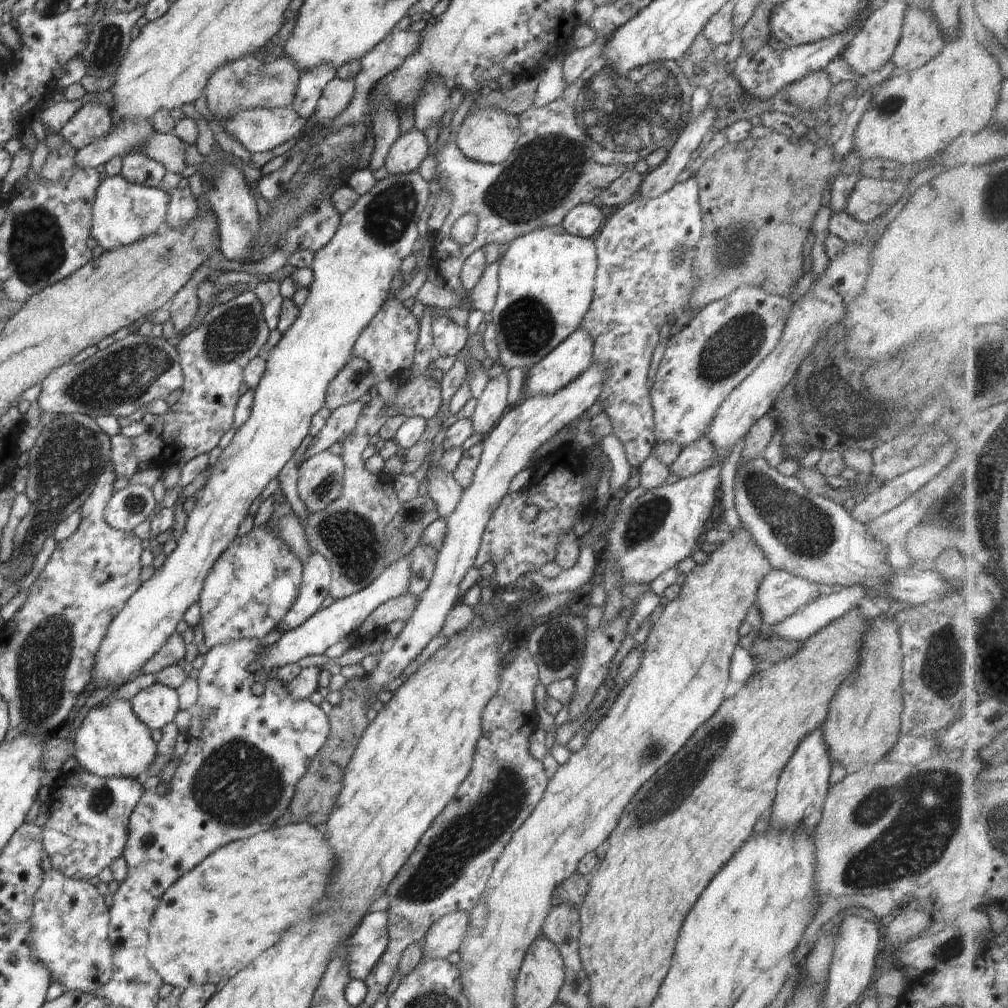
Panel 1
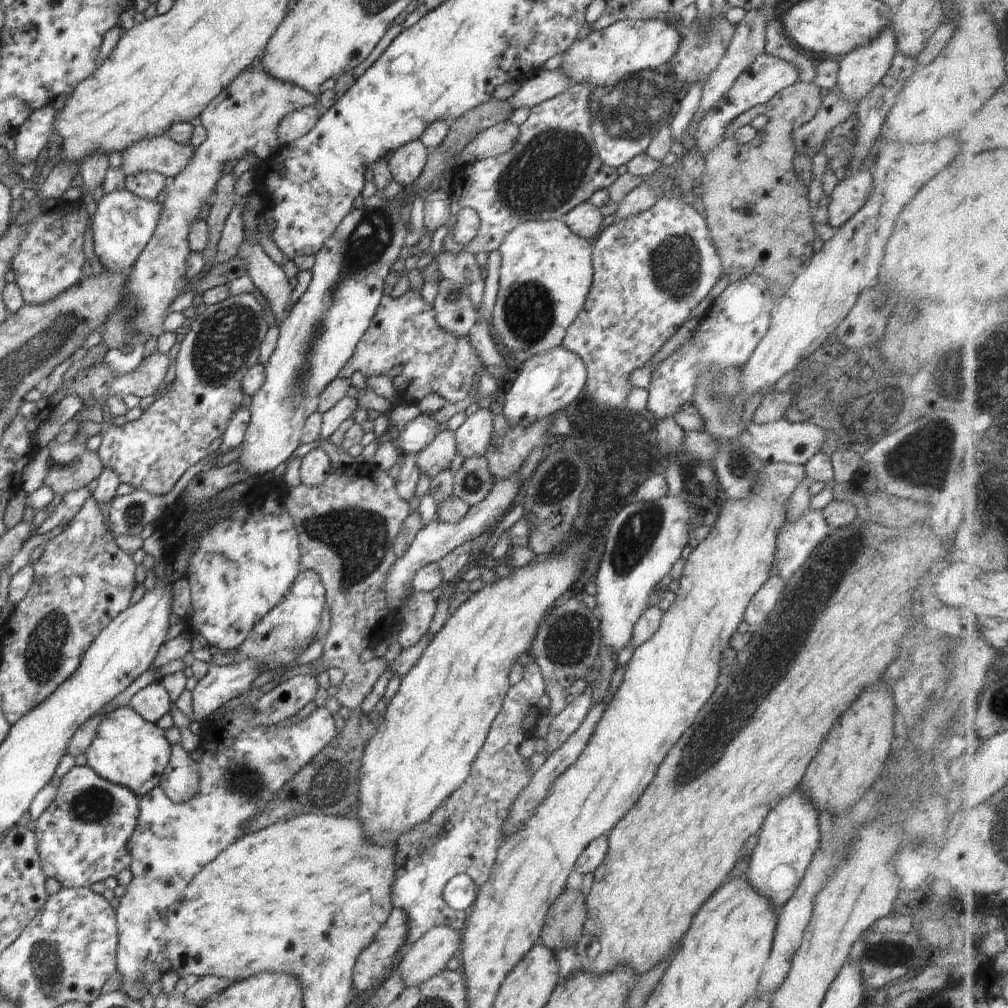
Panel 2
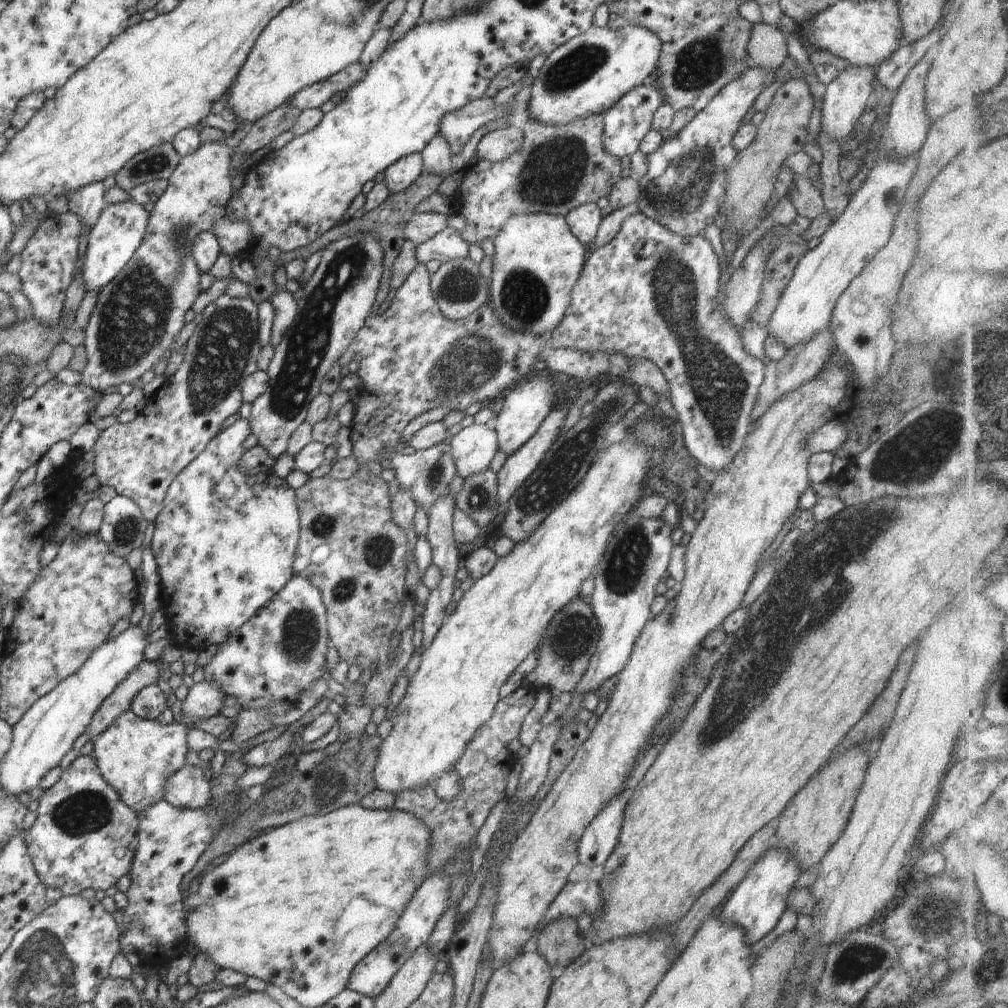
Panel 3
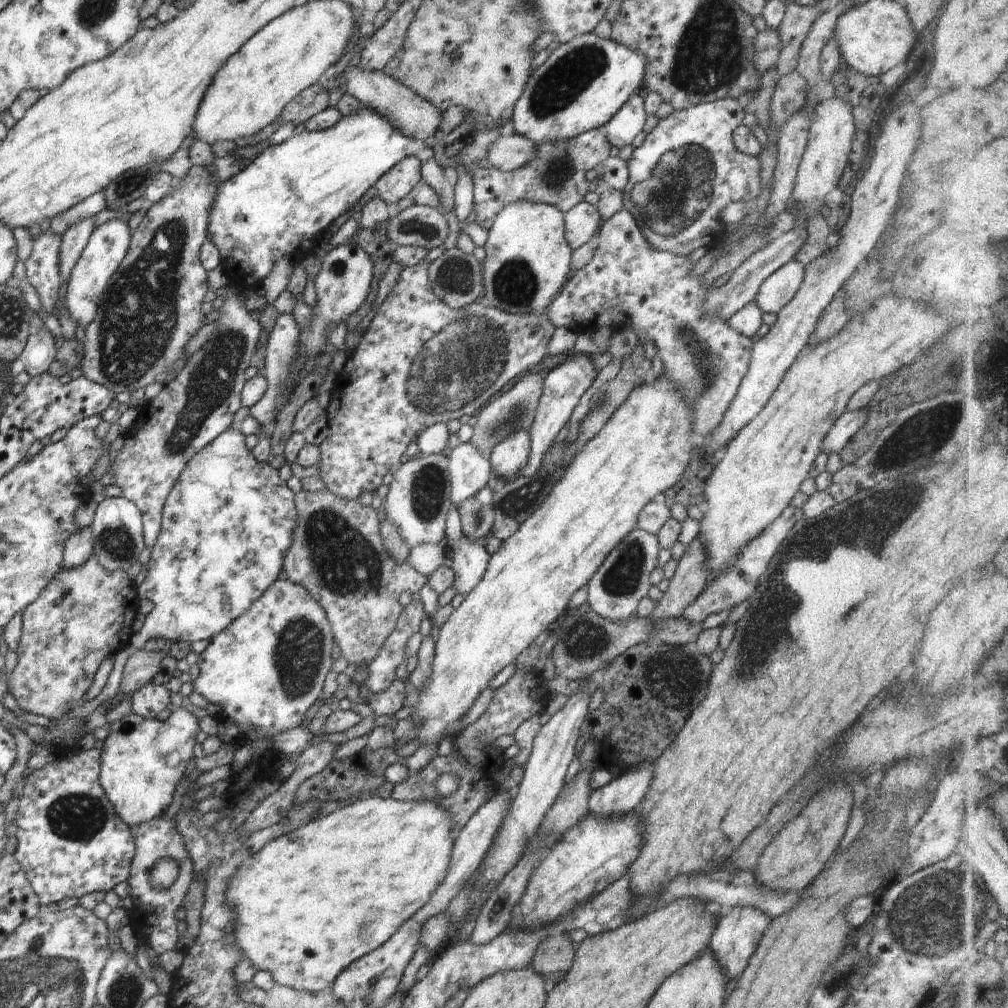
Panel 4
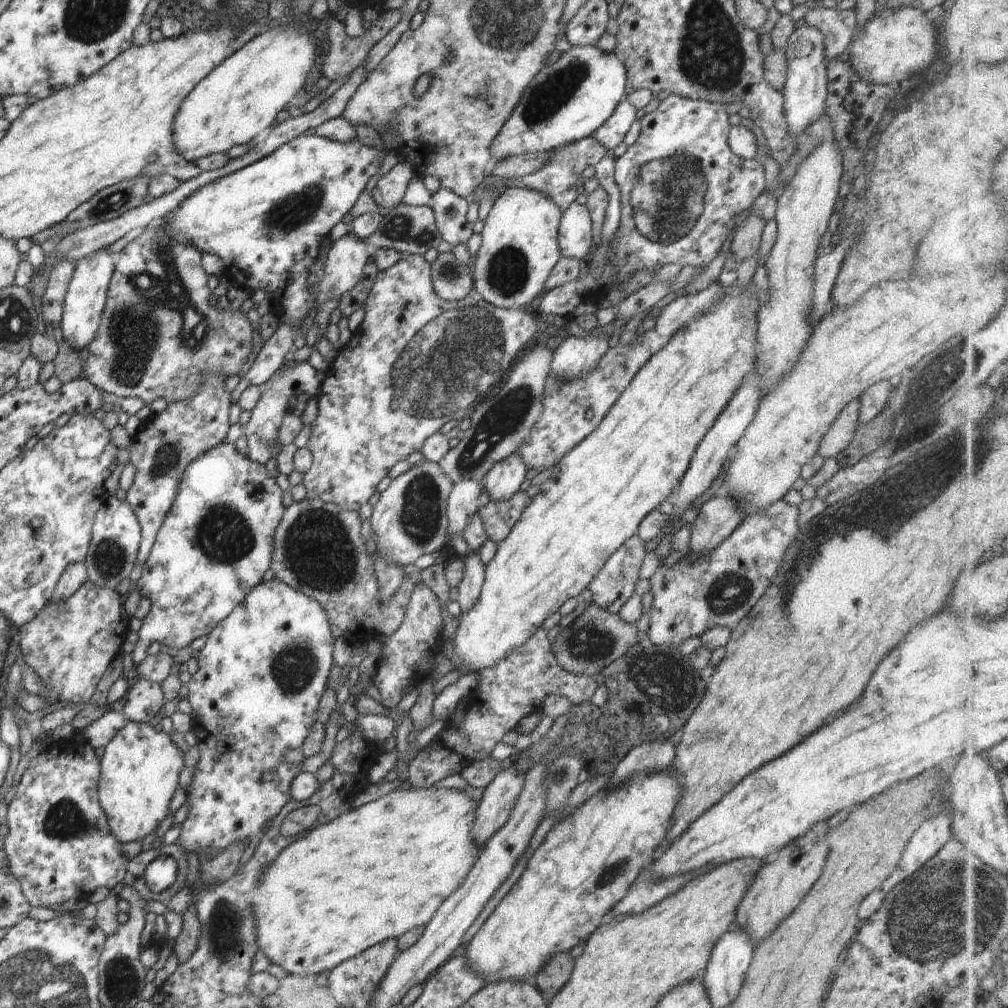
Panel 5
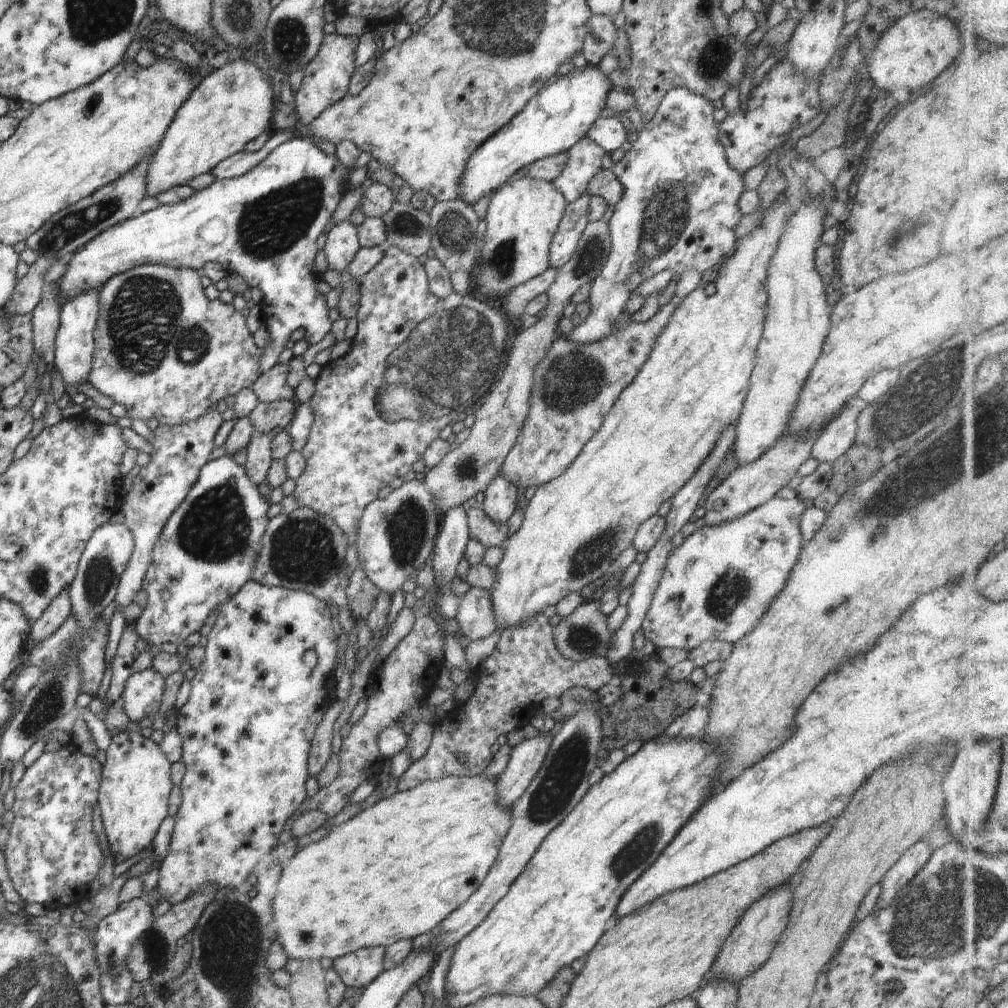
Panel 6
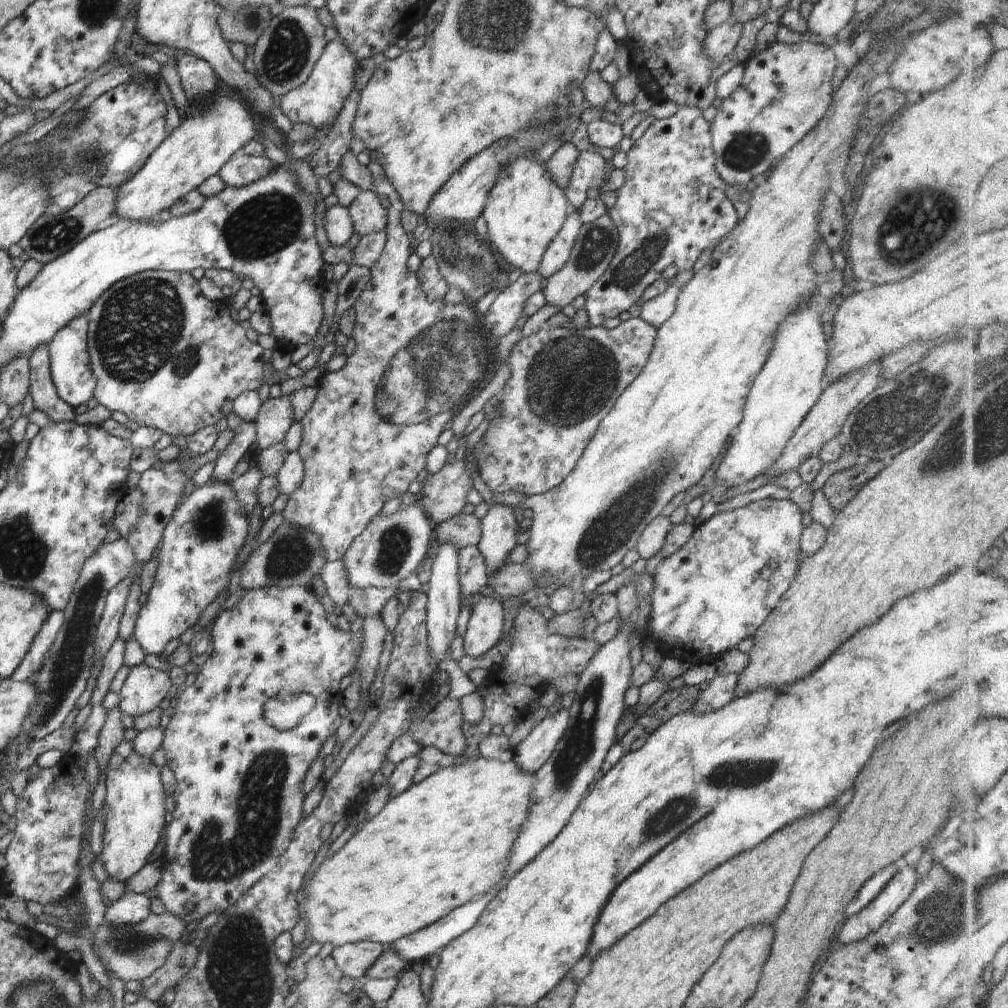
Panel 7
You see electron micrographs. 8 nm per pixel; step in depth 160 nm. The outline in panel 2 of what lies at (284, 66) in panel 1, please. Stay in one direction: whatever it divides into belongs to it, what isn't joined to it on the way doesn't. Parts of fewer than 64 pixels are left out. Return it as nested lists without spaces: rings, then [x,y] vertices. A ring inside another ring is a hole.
[[[255,64],[205,108],[199,117],[207,132],[206,140],[194,148],[187,165],[168,183],[167,196],[161,203],[162,210],[153,237],[131,266],[123,284],[123,295],[100,328],[101,342],[106,348],[120,350],[124,344],[134,347],[138,336],[148,340],[162,334],[162,324],[170,314],[170,306],[188,282],[186,262],[191,252],[190,225],[199,217],[204,218],[211,207],[208,204],[214,198],[217,182],[225,173],[224,168],[236,164],[248,152],[266,160],[281,146],[277,128],[282,118],[295,110],[314,107],[319,96],[298,85],[276,80]]]

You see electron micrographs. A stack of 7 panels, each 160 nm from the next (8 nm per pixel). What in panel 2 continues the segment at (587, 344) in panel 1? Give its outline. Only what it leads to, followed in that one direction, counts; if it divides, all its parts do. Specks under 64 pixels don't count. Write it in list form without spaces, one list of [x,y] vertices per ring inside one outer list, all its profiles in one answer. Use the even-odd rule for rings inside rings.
[[[564,347],[550,349],[543,355],[534,355],[527,361],[510,389],[505,392],[504,404],[502,404],[502,416],[510,427],[529,427],[532,423],[544,420],[564,411],[582,392],[586,384],[587,370],[585,363],[575,352]]]

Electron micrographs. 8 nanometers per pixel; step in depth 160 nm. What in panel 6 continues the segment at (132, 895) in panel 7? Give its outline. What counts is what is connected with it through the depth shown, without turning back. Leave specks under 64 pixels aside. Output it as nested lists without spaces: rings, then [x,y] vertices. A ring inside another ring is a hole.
[[[141,896],[119,903],[114,913],[97,922],[95,954],[100,971],[101,995],[106,1005],[125,1005],[129,1002],[134,980],[132,973],[126,968],[125,960],[131,946],[144,931],[150,930],[154,919],[153,909]]]

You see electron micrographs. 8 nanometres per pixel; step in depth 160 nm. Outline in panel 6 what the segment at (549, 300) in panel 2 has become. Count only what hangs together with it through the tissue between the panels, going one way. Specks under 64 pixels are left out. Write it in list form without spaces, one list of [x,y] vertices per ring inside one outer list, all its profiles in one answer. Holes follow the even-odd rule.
[[[523,177],[496,189],[488,203],[479,272],[472,277],[472,291],[481,297],[503,297],[510,289],[549,269],[549,250],[567,202],[551,183]]]

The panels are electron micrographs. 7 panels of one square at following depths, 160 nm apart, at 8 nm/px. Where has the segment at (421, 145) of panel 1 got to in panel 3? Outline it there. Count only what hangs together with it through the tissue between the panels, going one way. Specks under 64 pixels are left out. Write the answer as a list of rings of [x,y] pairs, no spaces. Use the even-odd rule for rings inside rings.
[[[414,153],[391,164],[384,171],[384,184],[390,193],[401,193],[423,173],[421,153]]]

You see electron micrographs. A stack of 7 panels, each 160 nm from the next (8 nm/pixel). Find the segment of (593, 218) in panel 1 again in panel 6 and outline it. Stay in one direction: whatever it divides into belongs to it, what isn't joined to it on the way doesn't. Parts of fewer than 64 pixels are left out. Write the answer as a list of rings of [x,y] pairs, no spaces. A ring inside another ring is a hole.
[[[584,193],[578,200],[567,204],[550,245],[549,266],[553,269],[564,266],[576,250],[580,235],[589,223],[587,214],[591,198],[590,193]]]

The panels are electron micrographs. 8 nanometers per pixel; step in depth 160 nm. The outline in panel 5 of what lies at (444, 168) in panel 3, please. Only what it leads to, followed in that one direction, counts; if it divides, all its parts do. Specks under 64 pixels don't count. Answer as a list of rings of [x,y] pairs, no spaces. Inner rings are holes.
[[[440,188],[431,198],[429,206],[434,211],[442,240],[448,242],[451,250],[458,244],[466,245],[473,234],[471,222],[466,219],[468,201],[450,192],[450,189]]]

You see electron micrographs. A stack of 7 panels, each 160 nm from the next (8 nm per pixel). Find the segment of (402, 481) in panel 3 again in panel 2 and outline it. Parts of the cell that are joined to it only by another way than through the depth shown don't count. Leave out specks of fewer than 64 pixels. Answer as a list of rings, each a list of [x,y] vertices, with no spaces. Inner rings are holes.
[[[442,427],[436,438],[415,456],[415,463],[420,474],[433,479],[450,469],[450,463],[456,453],[456,434]]]

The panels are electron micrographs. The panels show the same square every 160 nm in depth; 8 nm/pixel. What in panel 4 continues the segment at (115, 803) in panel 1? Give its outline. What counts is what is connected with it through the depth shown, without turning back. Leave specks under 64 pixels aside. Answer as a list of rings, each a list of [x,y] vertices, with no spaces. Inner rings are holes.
[[[78,749],[70,756],[56,759],[27,776],[18,813],[12,822],[12,831],[16,836],[14,856],[18,858],[28,882],[32,884],[32,890],[36,892],[42,909],[60,900],[72,897],[80,899],[92,892],[112,891],[128,879],[136,848],[135,835],[133,828],[116,814],[100,785],[101,757],[101,751],[97,749],[86,752]]]

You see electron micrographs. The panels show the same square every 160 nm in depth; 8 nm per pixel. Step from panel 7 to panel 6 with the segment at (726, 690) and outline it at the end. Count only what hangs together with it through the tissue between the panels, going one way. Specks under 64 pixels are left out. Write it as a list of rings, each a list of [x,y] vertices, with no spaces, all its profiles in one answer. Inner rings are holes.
[[[708,705],[693,706],[684,714],[681,714],[662,735],[676,737],[677,739],[689,739],[690,737],[702,737],[709,723],[710,707]]]

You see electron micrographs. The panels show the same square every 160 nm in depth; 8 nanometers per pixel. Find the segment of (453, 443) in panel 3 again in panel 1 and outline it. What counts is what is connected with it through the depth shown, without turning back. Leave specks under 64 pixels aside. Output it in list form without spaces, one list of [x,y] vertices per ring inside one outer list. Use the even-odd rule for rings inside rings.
[[[503,365],[503,370],[494,378],[488,380],[484,392],[478,398],[476,410],[470,417],[474,434],[485,437],[494,429],[494,426],[502,419],[508,409],[507,396],[509,392],[509,369]]]

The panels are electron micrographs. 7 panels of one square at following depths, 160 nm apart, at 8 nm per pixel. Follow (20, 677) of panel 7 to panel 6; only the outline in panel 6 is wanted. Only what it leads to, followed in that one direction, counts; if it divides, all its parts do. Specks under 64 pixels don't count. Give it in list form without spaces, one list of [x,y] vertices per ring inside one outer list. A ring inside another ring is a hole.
[[[67,587],[50,603],[42,616],[30,625],[29,636],[32,638],[32,644],[39,645],[52,636],[68,620],[72,612],[69,587]]]

